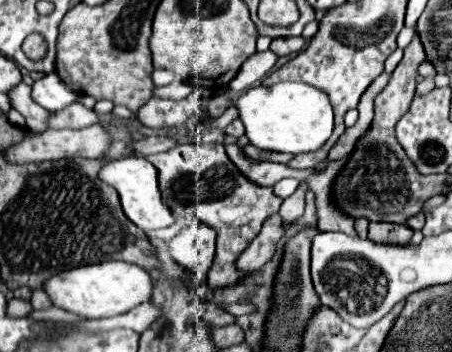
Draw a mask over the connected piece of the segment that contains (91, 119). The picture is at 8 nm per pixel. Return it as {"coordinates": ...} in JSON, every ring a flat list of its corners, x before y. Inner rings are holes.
{"coordinates":[[81,103,67,105,65,109,49,113,47,127,49,129,83,129,95,125,99,119,93,109,85,109]]}

